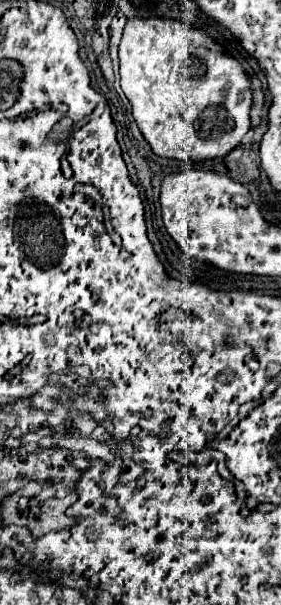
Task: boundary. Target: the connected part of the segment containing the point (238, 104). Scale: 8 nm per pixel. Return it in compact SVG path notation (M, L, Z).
M130 19L124 27L120 43L120 83L132 105L132 117L160 157L184 163L226 157L234 151L250 129L250 81L242 65L226 55L224 47L214 43L204 31L188 27L180 21L164 19Z

